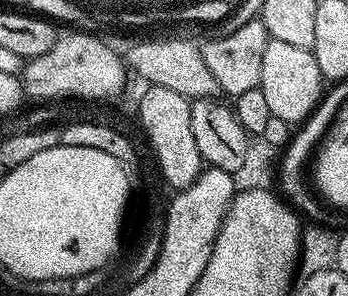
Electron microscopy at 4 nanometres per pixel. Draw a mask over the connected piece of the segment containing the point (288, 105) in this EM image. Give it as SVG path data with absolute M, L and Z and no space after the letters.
M270 39L267 49L263 49L263 77L260 88L275 117L282 118L290 125L303 124L321 102L321 83L323 84L323 76L319 61L315 61L310 48Z

